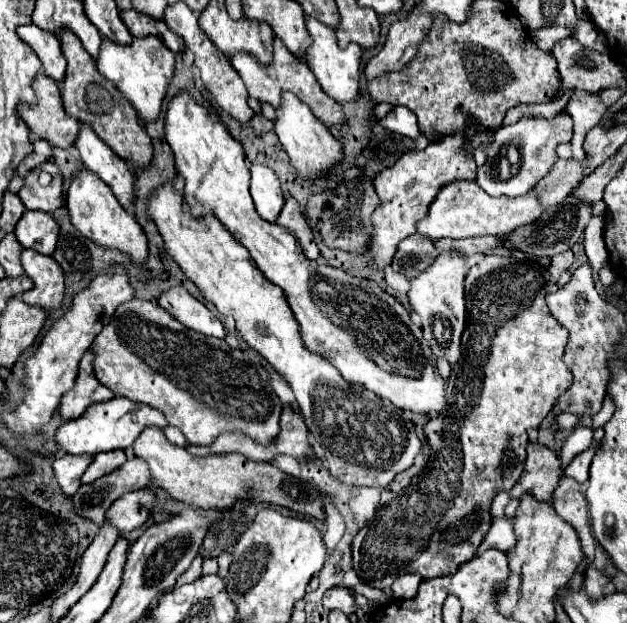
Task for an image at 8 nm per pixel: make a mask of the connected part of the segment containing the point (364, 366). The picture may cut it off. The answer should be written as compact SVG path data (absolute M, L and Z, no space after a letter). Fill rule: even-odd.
M183 92L169 104L165 136L175 154L175 168L185 180L185 202L189 204L191 214L195 218L213 214L229 230L229 234L249 250L255 266L263 272L263 276L285 292L285 298L299 322L303 346L309 352L321 354L325 360L329 360L349 384L365 386L367 390L375 392L381 398L387 398L401 410L437 414L445 408L445 382L435 368L435 356L427 340L423 338L421 328L411 322L405 306L371 280L309 260L301 252L301 246L297 246L293 234L277 224L261 220L261 216L257 216L253 208L253 200L249 194L249 170L245 166L245 152L221 122L213 120L205 108L201 108L189 94Z

